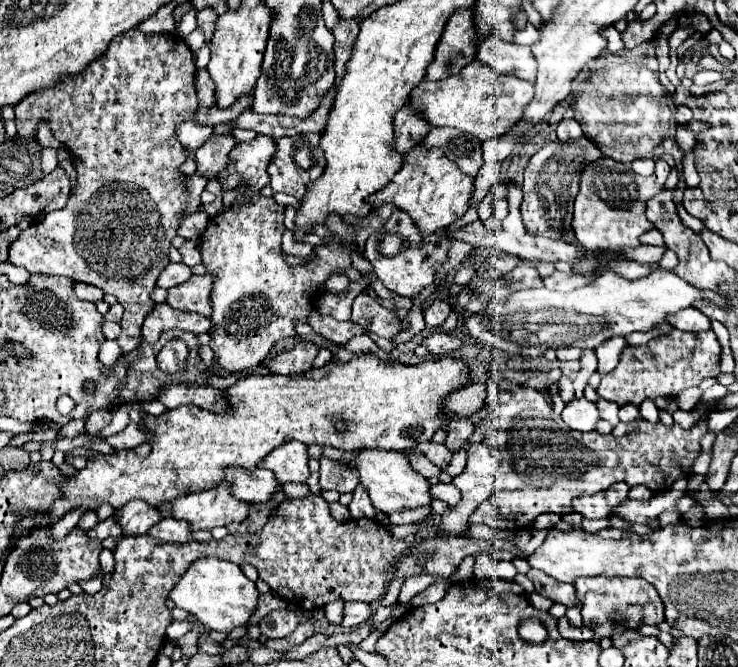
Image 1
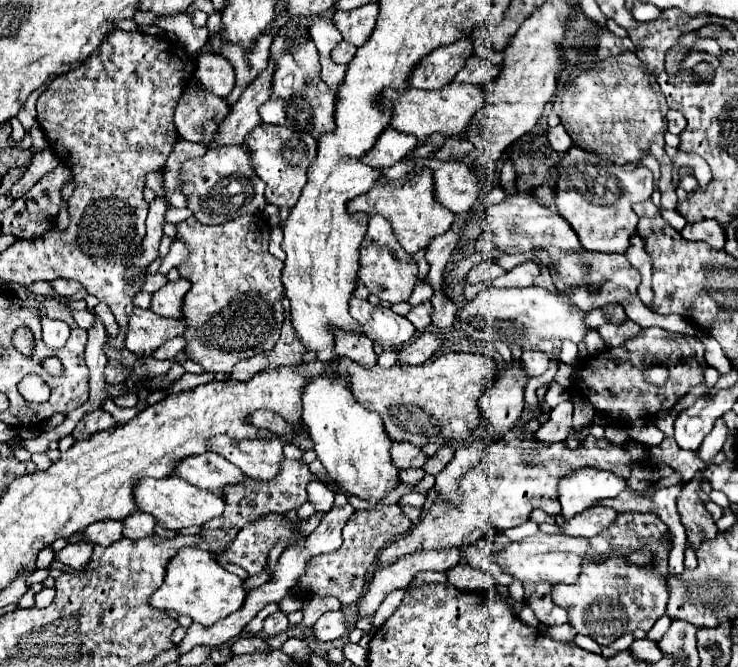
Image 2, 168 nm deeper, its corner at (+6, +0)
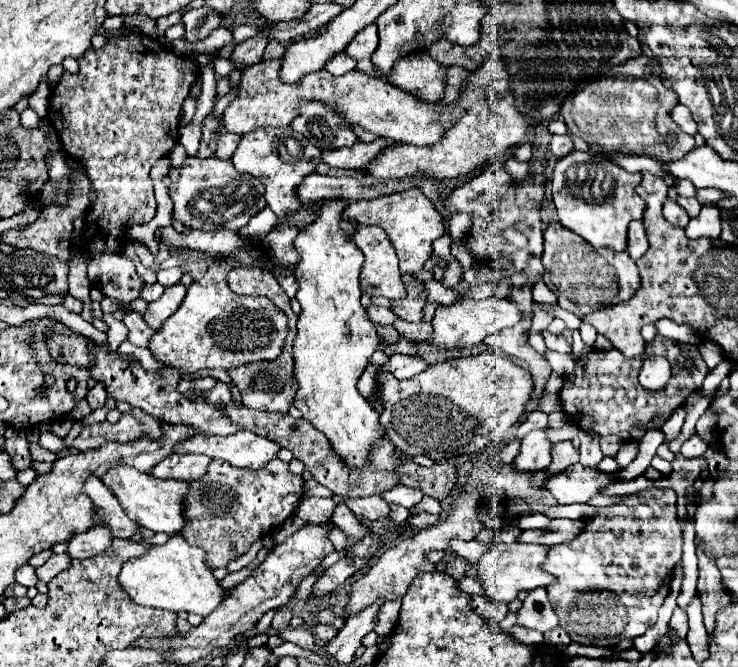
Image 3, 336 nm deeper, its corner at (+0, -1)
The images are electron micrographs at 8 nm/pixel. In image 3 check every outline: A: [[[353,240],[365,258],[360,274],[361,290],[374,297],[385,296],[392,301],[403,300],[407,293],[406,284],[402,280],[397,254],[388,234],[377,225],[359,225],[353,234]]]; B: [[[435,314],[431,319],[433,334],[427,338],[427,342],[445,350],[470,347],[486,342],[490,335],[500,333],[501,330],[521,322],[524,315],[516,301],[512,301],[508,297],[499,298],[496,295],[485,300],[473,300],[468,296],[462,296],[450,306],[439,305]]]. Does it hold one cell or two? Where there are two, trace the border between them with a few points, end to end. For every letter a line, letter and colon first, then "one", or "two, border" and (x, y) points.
A: one
B: one

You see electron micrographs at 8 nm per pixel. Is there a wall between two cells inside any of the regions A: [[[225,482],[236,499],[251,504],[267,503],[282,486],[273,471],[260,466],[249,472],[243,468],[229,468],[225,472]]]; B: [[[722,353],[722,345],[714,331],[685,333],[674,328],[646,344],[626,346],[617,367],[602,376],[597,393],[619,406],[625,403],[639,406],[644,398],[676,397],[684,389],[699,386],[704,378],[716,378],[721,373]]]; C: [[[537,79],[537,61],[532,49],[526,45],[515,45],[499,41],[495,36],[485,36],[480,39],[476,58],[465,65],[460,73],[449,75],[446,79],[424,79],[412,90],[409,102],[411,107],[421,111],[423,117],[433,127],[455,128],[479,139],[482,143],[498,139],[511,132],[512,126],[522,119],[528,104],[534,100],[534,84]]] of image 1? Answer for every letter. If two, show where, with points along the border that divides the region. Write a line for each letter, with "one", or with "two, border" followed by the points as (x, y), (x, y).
A: one
B: one
C: two, border (475, 58), (488, 64), (500, 73), (513, 74), (532, 83)

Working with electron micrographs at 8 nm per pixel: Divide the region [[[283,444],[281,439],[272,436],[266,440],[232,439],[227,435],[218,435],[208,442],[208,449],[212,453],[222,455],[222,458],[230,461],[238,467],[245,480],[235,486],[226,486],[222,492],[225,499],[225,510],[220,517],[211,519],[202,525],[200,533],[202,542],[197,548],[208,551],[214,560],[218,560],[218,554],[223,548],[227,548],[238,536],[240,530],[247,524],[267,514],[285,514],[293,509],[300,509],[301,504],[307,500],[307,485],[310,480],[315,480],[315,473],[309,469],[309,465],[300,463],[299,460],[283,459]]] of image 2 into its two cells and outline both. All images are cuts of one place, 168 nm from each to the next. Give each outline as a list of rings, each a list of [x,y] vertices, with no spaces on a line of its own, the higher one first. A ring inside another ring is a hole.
[[[221,434],[209,440],[208,449],[238,467],[245,477],[266,481],[273,479],[281,470],[283,444],[284,442],[275,436],[268,440],[237,440]]]
[[[283,459],[281,470],[273,479],[261,481],[245,477],[243,482],[235,486],[226,486],[222,492],[222,499],[225,499],[225,510],[220,517],[211,519],[202,525],[200,533],[202,542],[197,548],[208,551],[214,560],[218,560],[218,554],[223,548],[227,548],[238,536],[240,530],[247,524],[267,514],[285,514],[293,509],[300,509],[301,504],[307,500],[307,485],[310,480],[315,480],[315,473],[309,469],[309,465],[300,463],[299,460]]]

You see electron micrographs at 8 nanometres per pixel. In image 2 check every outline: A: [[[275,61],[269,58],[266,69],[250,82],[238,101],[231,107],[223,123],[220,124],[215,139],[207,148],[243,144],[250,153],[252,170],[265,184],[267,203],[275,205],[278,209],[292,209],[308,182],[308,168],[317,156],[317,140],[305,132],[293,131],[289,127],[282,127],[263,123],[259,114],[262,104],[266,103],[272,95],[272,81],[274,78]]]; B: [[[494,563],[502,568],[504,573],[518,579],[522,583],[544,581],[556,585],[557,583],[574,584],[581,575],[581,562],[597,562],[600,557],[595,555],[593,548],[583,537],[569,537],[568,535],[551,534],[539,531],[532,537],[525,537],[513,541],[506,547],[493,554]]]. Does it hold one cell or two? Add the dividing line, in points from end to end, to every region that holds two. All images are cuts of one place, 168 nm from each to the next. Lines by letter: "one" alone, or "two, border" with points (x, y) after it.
A: two, border (262, 122), (245, 137), (244, 143)
B: one

